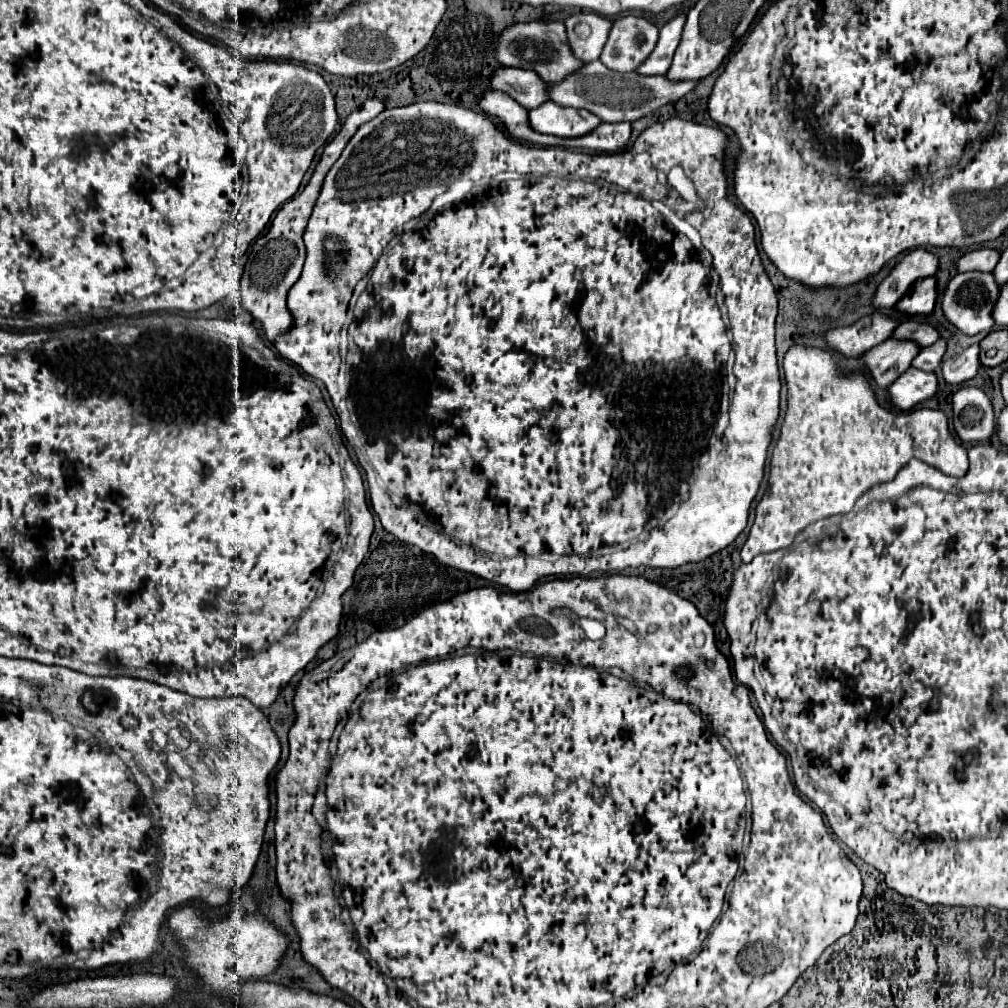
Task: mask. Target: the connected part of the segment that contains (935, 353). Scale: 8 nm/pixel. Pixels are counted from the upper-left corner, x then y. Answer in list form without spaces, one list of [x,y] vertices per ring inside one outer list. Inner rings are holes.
[[[941,338],[933,346],[921,348],[921,354],[917,354],[917,358],[913,360],[913,366],[925,372],[935,372],[941,366],[945,350],[947,350],[947,340]]]

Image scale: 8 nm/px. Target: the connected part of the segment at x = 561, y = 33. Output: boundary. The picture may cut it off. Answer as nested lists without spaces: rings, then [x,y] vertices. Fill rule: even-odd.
[[[529,22],[511,26],[505,30],[505,34],[501,34],[501,44],[497,44],[497,58],[501,58],[501,64],[505,66],[537,70],[537,74],[551,82],[563,82],[569,74],[585,66],[585,62],[575,58],[571,52],[563,22]]]

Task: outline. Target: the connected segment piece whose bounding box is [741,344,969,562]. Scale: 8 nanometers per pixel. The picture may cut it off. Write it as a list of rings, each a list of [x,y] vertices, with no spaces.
[[[793,344],[785,354],[783,370],[789,388],[787,412],[779,428],[779,440],[773,448],[769,464],[769,488],[755,506],[755,522],[749,530],[747,542],[741,548],[743,562],[751,562],[761,552],[775,552],[791,546],[795,536],[817,520],[851,512],[859,496],[879,484],[891,482],[911,458],[929,462],[931,466],[955,478],[967,474],[967,448],[955,442],[953,434],[949,432],[945,412],[931,408],[893,412],[881,406],[863,372],[845,372],[839,366],[835,354],[829,350]]]

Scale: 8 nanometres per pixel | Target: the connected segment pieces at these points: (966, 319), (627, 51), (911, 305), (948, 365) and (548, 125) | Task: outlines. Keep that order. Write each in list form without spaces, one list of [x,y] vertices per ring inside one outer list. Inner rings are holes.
[[[963,272],[963,274],[957,274],[947,284],[941,306],[943,306],[947,320],[955,328],[959,328],[967,336],[973,336],[973,334],[991,330],[995,326],[991,312],[993,312],[997,298],[999,298],[999,292],[1001,292],[1001,286],[995,282],[995,276],[991,272]]]
[[[639,16],[619,18],[603,48],[601,62],[615,72],[637,70],[653,52],[659,40],[659,28]]]
[[[923,278],[897,302],[897,310],[905,314],[931,314],[937,304],[937,278]]]
[[[971,346],[965,352],[961,352],[955,358],[949,358],[943,362],[943,378],[949,384],[961,384],[965,380],[971,380],[977,376],[981,368],[979,360],[979,346]]]
[[[555,102],[529,110],[531,126],[541,134],[553,134],[561,138],[579,138],[593,132],[601,120],[589,110],[565,108]]]

